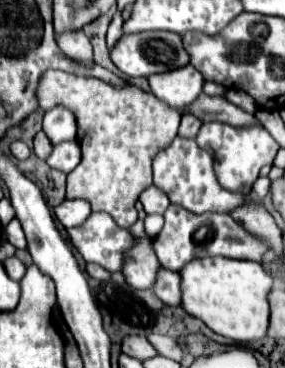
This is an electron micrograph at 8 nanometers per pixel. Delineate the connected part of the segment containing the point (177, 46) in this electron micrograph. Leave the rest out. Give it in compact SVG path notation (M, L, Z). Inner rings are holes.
M145 31L139 35L123 35L111 51L111 61L129 77L149 77L155 73L167 73L189 65L189 53L183 47L183 39L169 31ZM171 61L171 67L169 67Z

